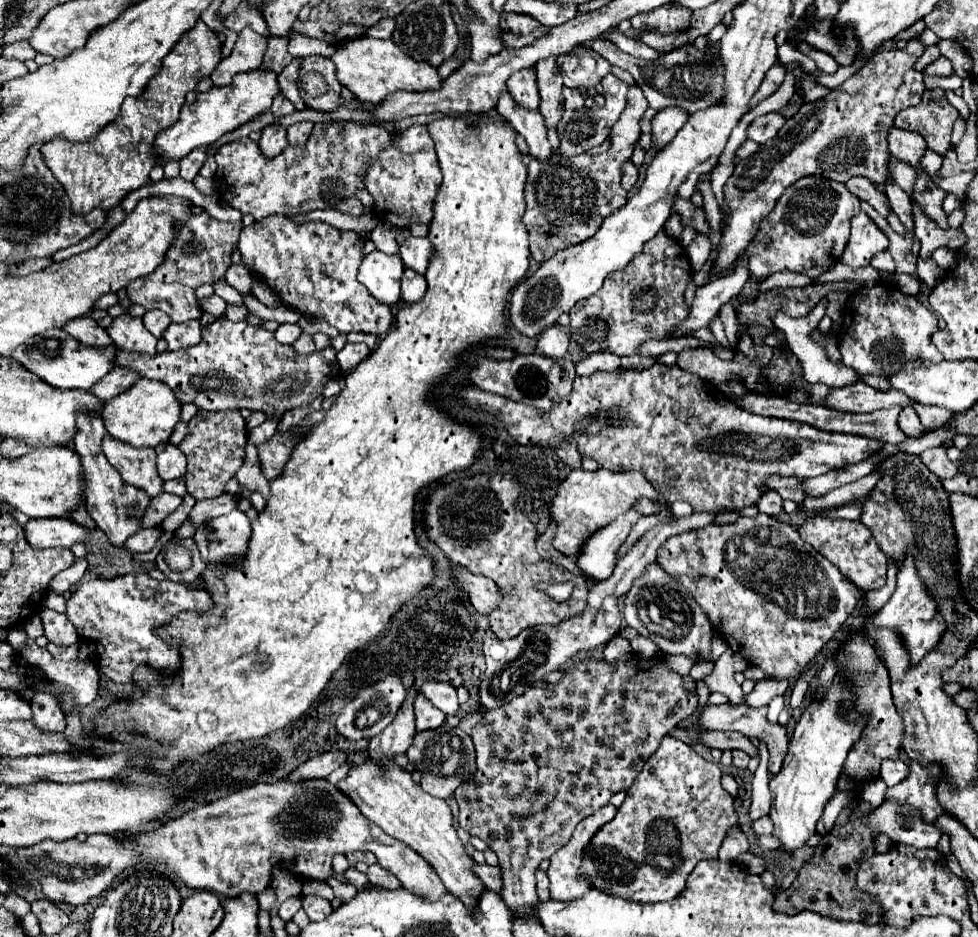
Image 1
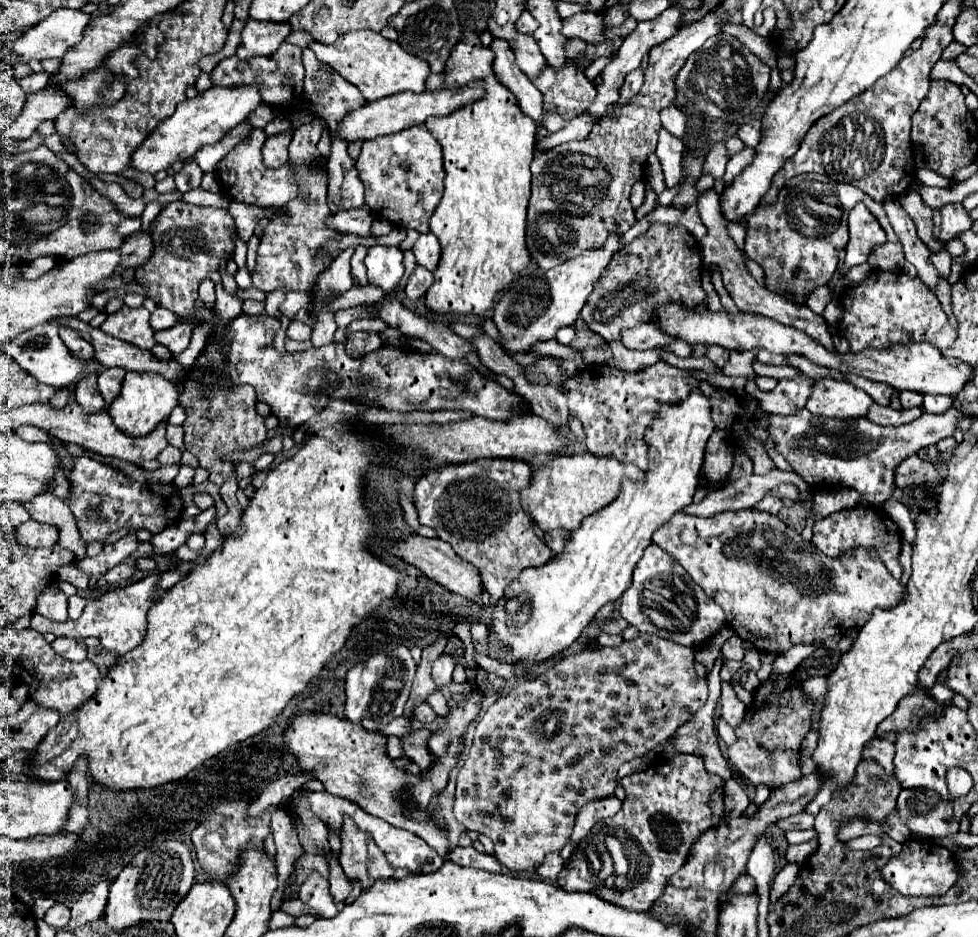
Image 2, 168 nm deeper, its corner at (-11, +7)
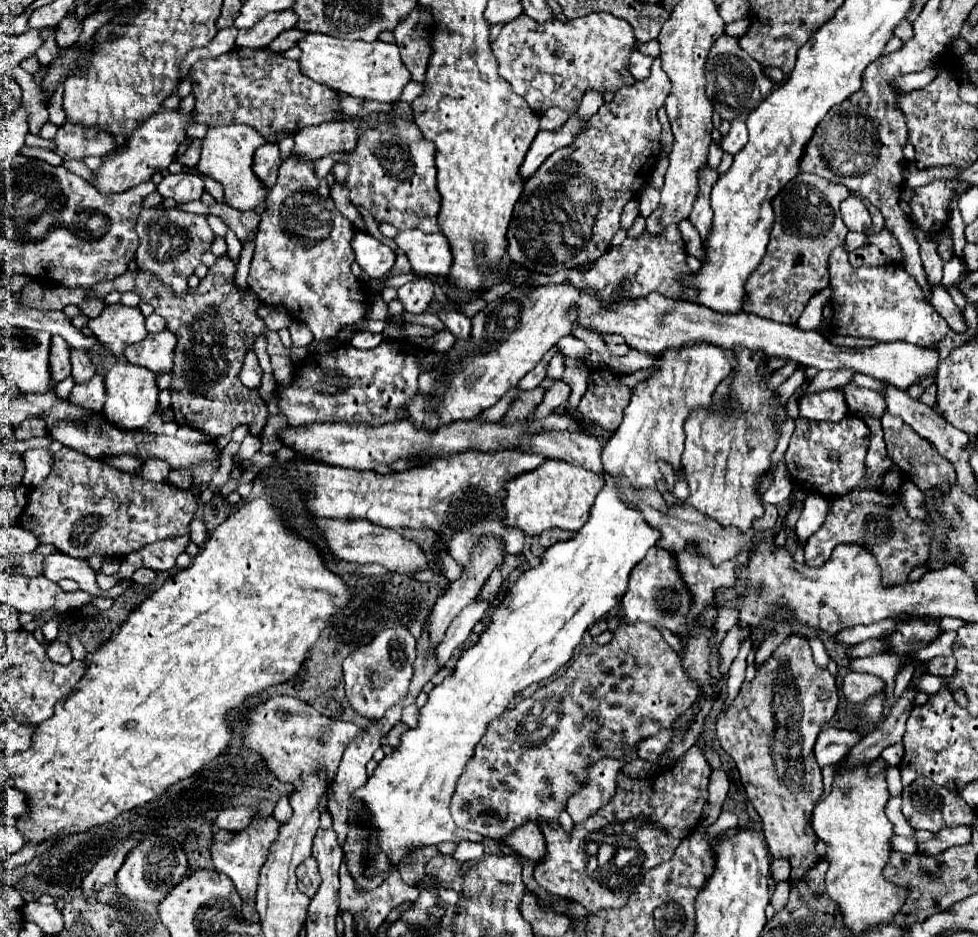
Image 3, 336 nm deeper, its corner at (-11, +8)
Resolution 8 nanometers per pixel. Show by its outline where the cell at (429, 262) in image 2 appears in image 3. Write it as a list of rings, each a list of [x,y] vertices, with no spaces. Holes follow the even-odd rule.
[[[409,229],[409,231],[401,231],[397,233],[397,237],[393,239],[395,245],[399,249],[405,251],[405,255],[411,261],[411,267],[417,275],[433,275],[433,277],[445,277],[449,273],[451,267],[451,247],[447,245],[447,239],[443,237],[443,233],[423,233],[419,229]]]

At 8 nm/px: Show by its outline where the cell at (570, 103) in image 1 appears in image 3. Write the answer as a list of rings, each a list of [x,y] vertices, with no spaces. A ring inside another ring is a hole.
[[[591,13],[567,21],[563,23],[563,29],[561,21],[547,21],[545,25],[535,25],[535,21],[531,21],[527,15],[519,15],[517,19],[503,25],[497,41],[491,43],[491,47],[497,57],[501,77],[511,83],[513,91],[519,93],[535,113],[543,113],[549,107],[559,107],[573,115],[579,109],[581,97],[587,89],[617,91],[623,85],[633,83],[633,77],[629,75],[629,49],[633,41],[635,37],[631,25],[623,19],[611,17],[609,13]]]

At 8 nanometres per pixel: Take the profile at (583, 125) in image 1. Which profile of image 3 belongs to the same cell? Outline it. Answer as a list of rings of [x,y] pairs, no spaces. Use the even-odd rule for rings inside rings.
[[[635,51],[635,53],[631,55],[631,59],[629,59],[629,71],[631,71],[631,75],[635,77],[635,81],[641,81],[641,79],[645,79],[645,77],[649,75],[651,63],[653,63],[653,57],[645,57],[645,55],[639,53],[639,51]]]

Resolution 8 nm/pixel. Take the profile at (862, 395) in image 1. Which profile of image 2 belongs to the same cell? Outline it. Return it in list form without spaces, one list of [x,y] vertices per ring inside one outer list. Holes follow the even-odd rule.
[[[819,378],[815,380],[813,394],[807,402],[807,410],[815,416],[847,420],[865,416],[871,404],[871,396],[855,388],[853,384],[831,378]]]

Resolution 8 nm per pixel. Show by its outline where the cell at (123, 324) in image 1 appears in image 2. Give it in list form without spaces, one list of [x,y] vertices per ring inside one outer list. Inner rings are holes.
[[[123,306],[121,310],[107,314],[107,320],[101,324],[101,330],[141,350],[151,350],[155,346],[153,328],[149,324],[149,312],[143,306],[141,308]]]

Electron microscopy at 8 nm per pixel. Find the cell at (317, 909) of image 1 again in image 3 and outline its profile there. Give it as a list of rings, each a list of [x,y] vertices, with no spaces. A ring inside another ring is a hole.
[[[305,861],[303,865],[299,865],[297,869],[297,885],[299,889],[307,895],[307,897],[313,897],[321,885],[321,877],[319,877],[319,871],[315,869],[315,865],[309,861]]]

